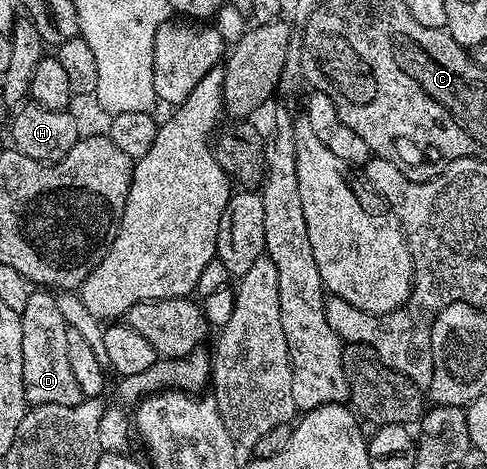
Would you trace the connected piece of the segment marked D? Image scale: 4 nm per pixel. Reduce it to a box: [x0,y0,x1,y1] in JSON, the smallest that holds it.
[20,289,84,407]

